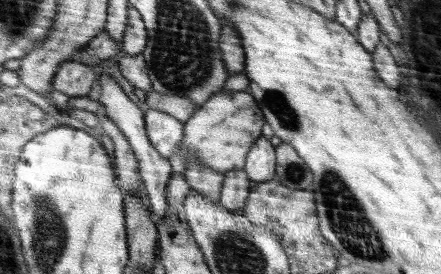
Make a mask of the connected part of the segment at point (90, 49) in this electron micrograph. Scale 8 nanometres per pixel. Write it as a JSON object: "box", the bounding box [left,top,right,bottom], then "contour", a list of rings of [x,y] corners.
{"box":[73,30,123,74],"contour":[[[105,30],[100,32],[92,42],[87,44],[87,48],[84,51],[78,51],[73,57],[76,62],[92,67],[93,72],[96,74],[101,72],[99,65],[105,59],[115,57],[123,49],[123,42],[115,41]]]}

